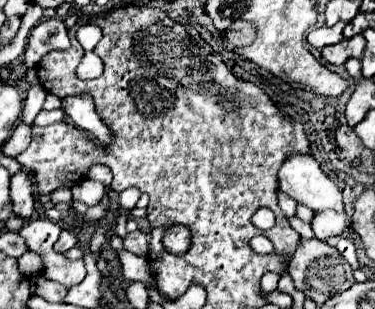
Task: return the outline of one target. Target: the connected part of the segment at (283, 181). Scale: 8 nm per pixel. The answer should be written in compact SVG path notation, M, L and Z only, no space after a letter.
M293 153L279 169L279 189L313 211L343 211L339 187L321 171L313 155Z

